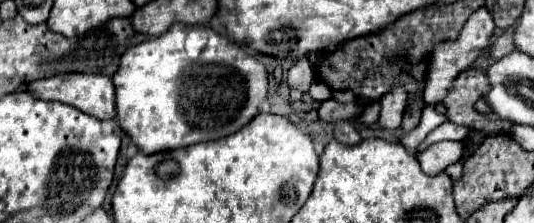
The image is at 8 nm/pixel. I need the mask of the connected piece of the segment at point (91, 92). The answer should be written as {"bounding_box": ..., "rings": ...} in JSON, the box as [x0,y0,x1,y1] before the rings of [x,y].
{"bounding_box":[29,73,115,121],"rings":[[[85,73],[55,75],[55,77],[33,81],[29,85],[29,93],[39,99],[45,99],[45,101],[59,101],[59,103],[71,105],[101,121],[115,117],[115,87],[113,87],[111,77],[105,77],[105,75],[85,75]]]}

